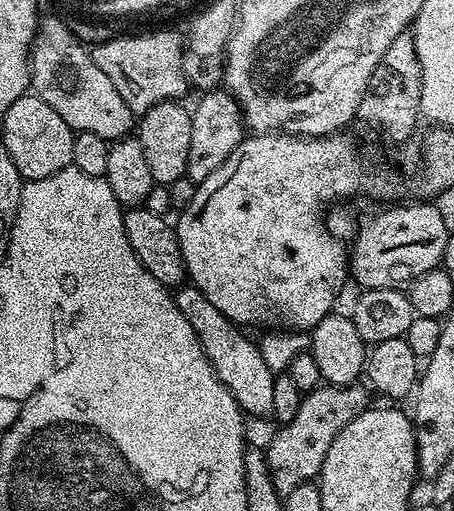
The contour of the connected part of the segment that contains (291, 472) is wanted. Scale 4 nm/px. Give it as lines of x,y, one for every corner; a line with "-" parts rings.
360,383
325,384
314,392
306,392
301,397
301,405
295,418
276,429
278,432
270,438
269,448
266,447
264,453
271,482
280,494
295,490
295,486
303,486
320,477
323,458
327,458
327,450
331,450
331,442
335,442
339,430
343,430
347,422
351,422
370,407
370,393
361,387

